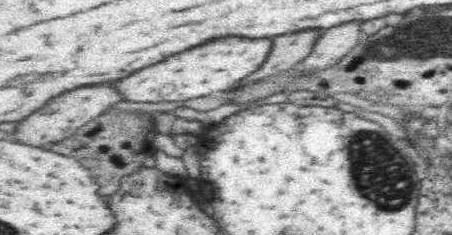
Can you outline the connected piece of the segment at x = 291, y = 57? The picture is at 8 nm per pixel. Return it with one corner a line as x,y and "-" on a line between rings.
301,31
301,33
293,33
293,35
273,37
271,49
269,49
265,61
261,63
261,67
255,73
243,77
235,89
241,89
241,87
253,85
265,77
287,73
289,70
295,69
304,57
312,53
313,37
315,37
315,31

